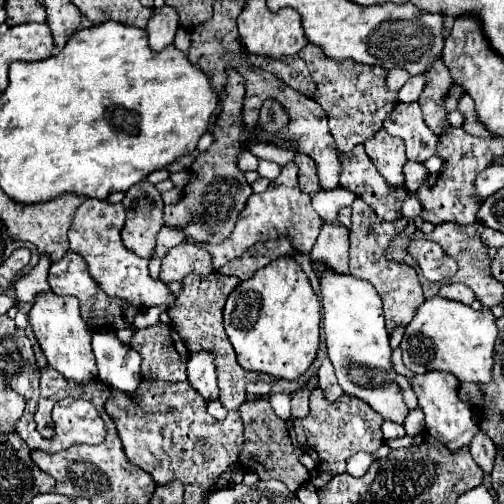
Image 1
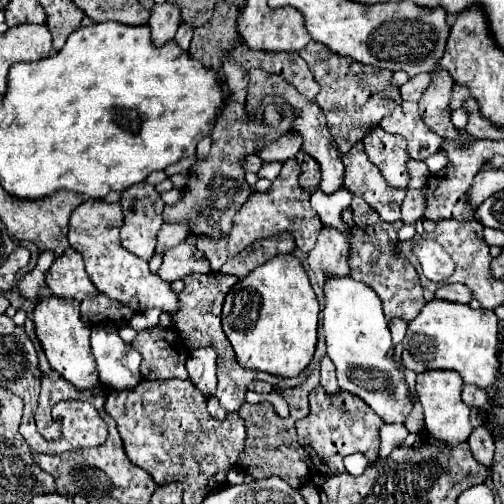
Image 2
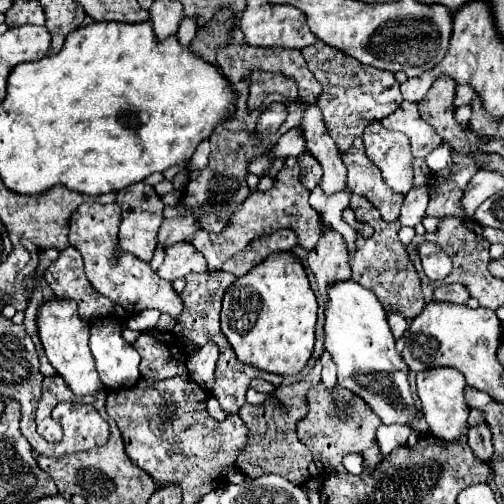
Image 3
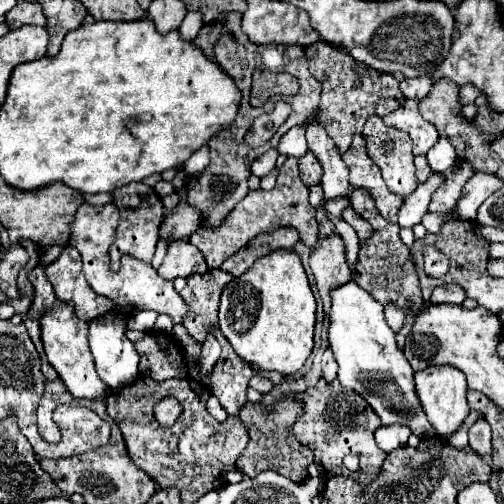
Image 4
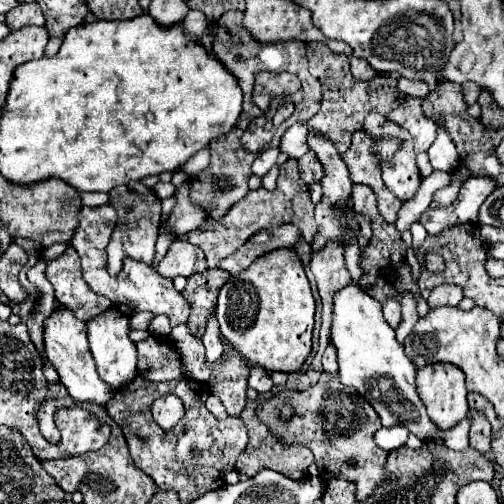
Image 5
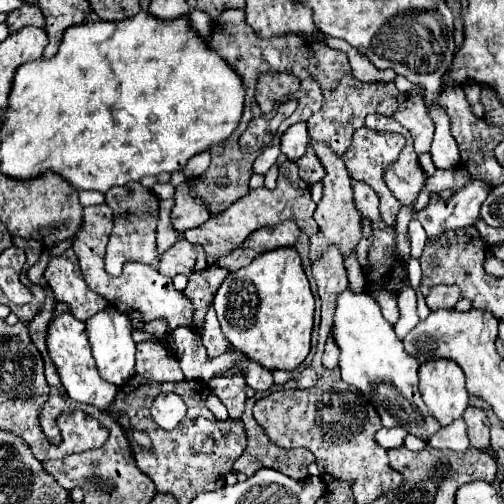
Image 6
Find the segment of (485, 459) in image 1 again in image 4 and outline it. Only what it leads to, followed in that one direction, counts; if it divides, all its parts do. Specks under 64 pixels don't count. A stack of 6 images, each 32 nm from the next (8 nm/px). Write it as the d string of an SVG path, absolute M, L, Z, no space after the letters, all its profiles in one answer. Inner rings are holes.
M480 418L468 430L468 436L470 436L470 446L474 448L474 452L478 452L480 456L488 456L492 452L492 444L490 444L490 424L484 418Z

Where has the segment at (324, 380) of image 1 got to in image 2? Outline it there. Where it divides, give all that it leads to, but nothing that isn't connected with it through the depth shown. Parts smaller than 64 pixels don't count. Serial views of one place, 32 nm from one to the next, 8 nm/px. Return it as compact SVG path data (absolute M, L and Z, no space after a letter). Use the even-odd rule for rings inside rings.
M324 356L322 364L320 364L320 386L326 388L326 392L330 396L340 392L340 386L336 382L336 370L334 370L334 364L332 364L332 360L328 356Z

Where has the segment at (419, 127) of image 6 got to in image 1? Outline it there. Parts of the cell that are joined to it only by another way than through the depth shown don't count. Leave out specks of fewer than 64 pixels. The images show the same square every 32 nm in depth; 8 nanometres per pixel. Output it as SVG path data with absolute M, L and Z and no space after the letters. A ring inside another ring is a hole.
M418 102L396 104L392 114L384 122L384 130L404 140L408 160L424 162L434 154L436 136L426 126Z

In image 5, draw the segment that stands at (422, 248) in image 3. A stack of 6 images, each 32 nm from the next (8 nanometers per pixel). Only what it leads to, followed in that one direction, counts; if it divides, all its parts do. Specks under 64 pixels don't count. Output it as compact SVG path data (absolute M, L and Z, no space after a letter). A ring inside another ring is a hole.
M428 252L426 254L426 268L428 272L444 272L444 258L438 256L436 252Z

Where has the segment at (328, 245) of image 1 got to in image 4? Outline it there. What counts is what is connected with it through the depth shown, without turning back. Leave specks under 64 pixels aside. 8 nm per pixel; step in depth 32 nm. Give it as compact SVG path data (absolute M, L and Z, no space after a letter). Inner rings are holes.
M338 234L322 238L322 242L310 254L310 268L316 278L318 292L324 302L324 330L322 330L322 348L326 348L326 332L328 332L328 306L330 306L330 290L342 286L352 280L352 272L346 262L346 248Z

